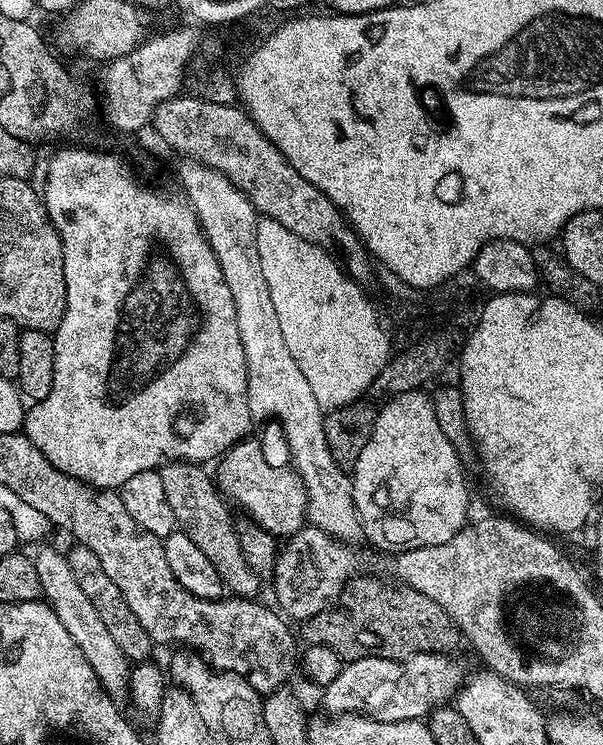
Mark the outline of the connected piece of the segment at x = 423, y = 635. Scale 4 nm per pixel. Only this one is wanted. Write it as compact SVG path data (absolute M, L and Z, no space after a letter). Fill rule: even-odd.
M357 574L351 577L335 606L329 606L303 621L303 643L329 647L344 662L371 656L402 660L427 652L455 653L455 648L462 644L462 633L450 614L446 614L434 598L426 598L426 594L418 590L407 586L395 587L391 588L372 576Z

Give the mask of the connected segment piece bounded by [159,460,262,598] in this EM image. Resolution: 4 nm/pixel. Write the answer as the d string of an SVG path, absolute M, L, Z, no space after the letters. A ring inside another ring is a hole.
M187 460L165 463L159 469L159 474L166 502L170 502L170 510L174 510L179 531L185 532L190 542L194 542L194 546L198 546L198 550L202 550L202 554L210 558L225 589L236 598L255 597L257 595L255 592L262 588L262 583L254 576L249 566L246 566L237 536L237 525L235 523L232 525L232 516L228 513L229 505L218 493L209 473L207 476L200 468L203 467L199 463Z

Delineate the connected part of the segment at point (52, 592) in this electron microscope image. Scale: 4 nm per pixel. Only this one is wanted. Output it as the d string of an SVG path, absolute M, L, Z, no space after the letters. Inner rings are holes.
M44 544L36 553L31 553L30 559L34 570L38 572L38 582L43 599L48 607L58 614L58 622L66 626L66 634L74 638L78 650L82 650L82 658L90 662L90 670L98 678L98 682L104 687L104 691L109 694L117 694L129 687L130 684L130 661L127 656L118 650L114 638L106 630L102 623L102 618L98 618L98 612L90 603L90 598L86 598L82 586L74 578L74 570L70 570L70 562L67 555L59 552L52 544Z

